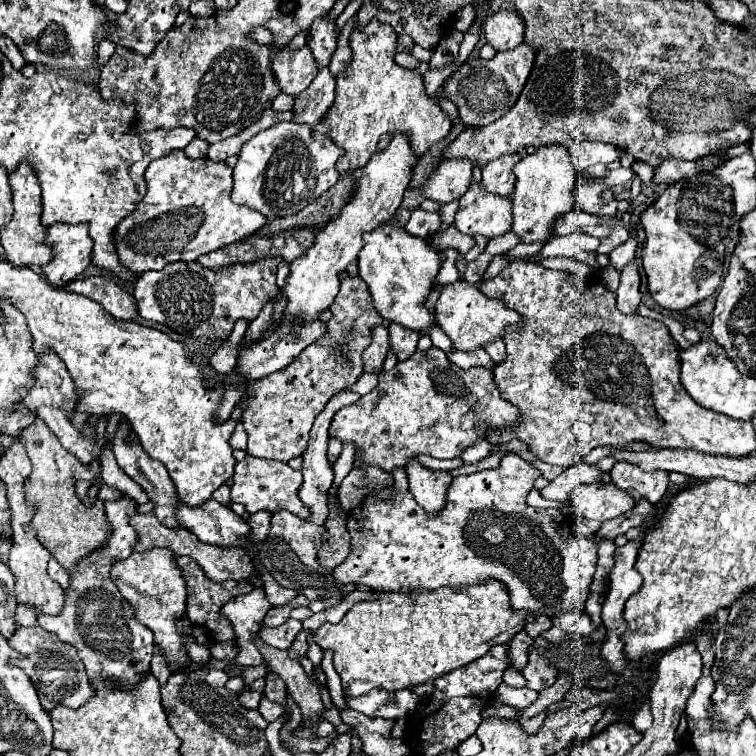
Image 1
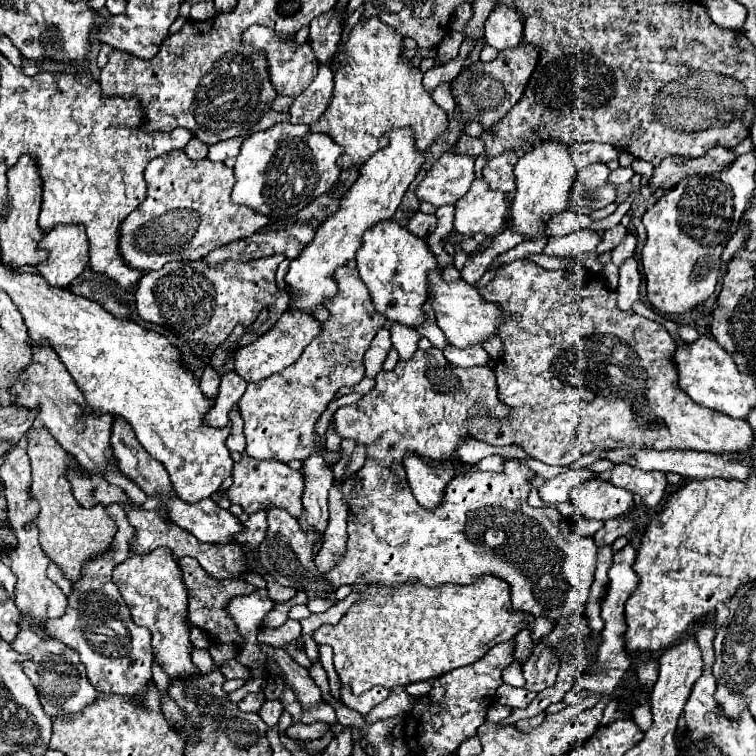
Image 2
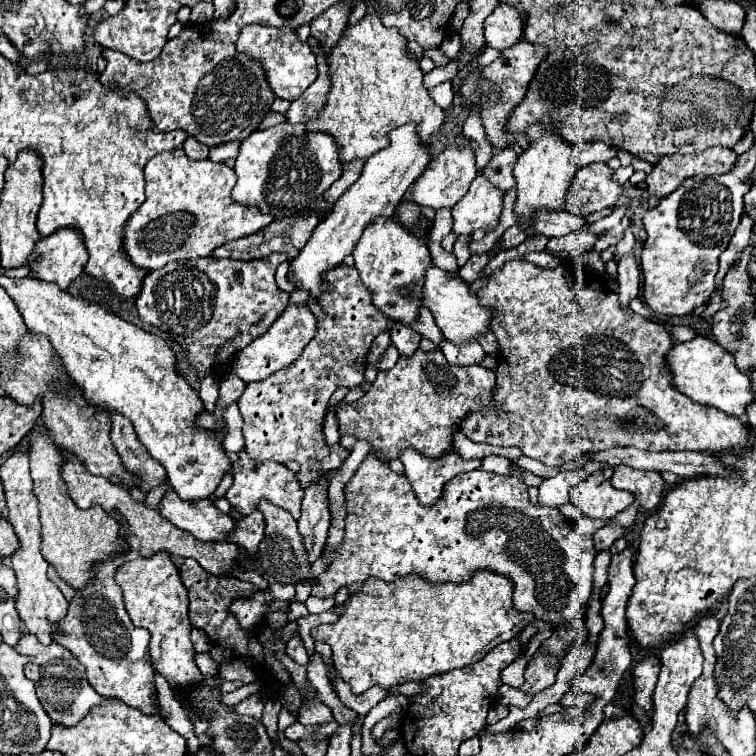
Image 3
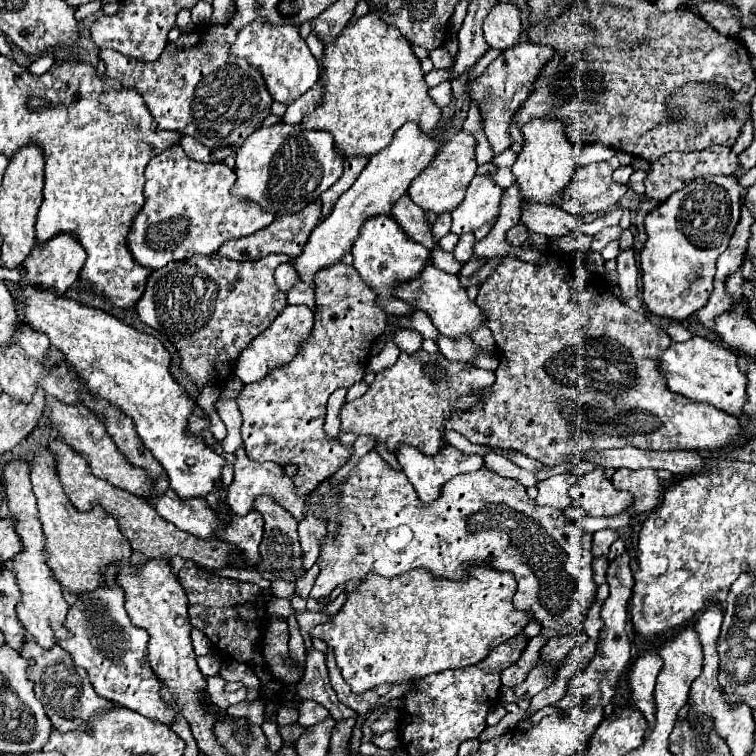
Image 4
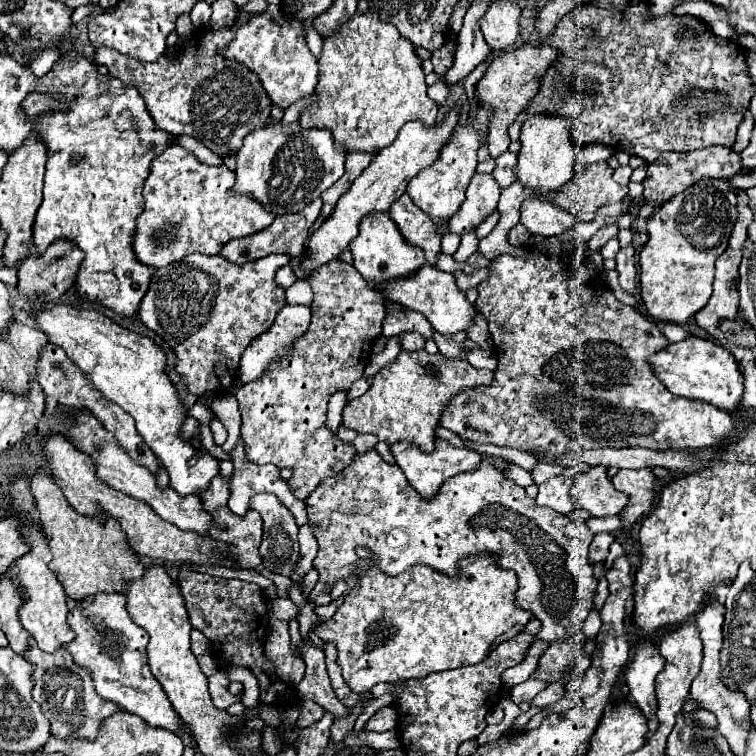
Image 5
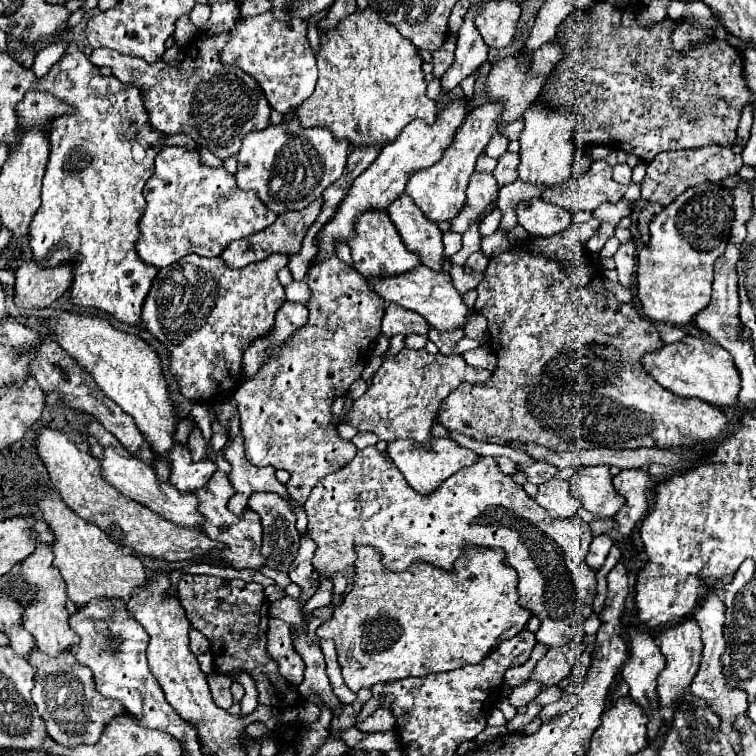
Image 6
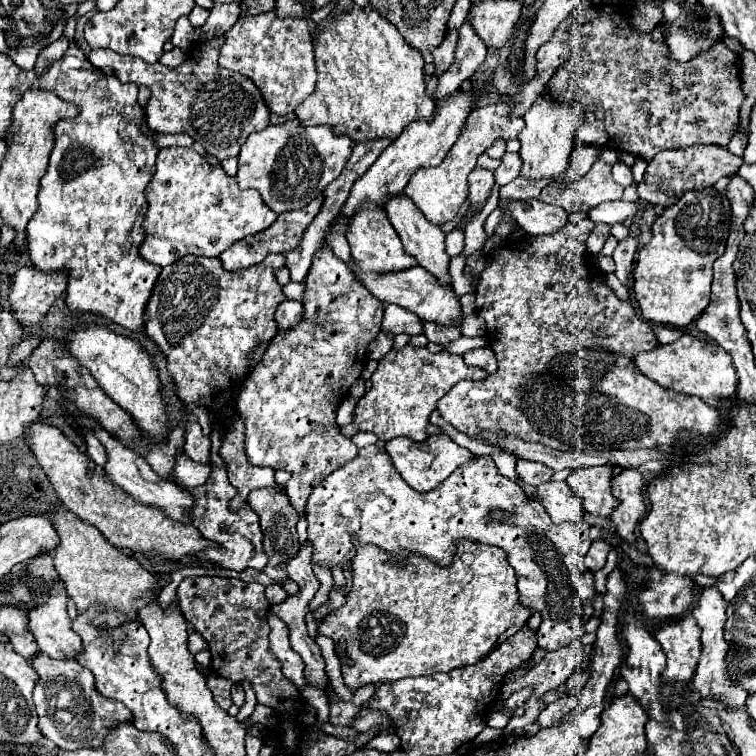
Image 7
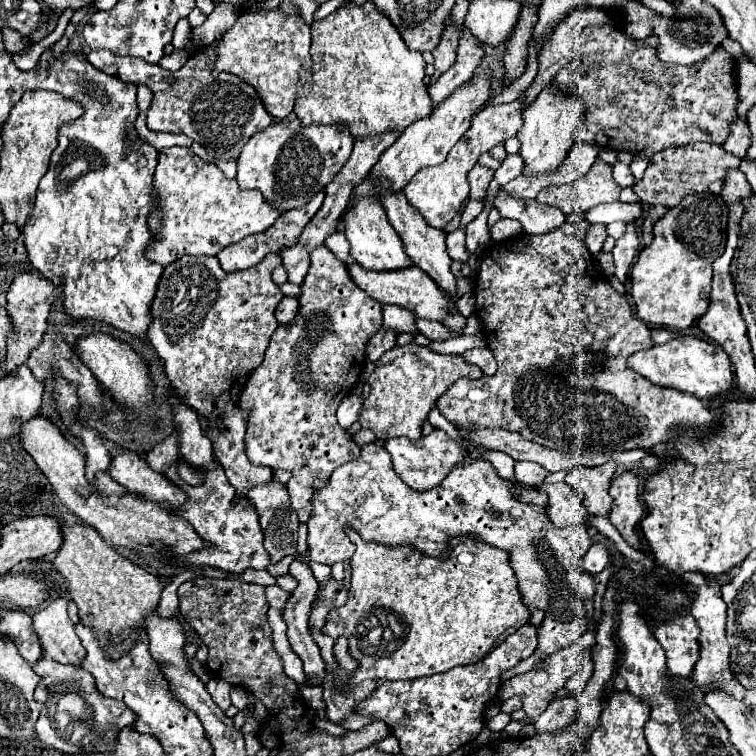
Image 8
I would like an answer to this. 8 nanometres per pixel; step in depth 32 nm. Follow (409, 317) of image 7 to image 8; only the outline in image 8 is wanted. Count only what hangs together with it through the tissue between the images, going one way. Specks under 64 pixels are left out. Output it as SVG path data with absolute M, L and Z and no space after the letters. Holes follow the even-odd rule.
M384 306L384 330L394 330L396 334L408 332L408 334L418 334L416 326L416 316L400 306Z

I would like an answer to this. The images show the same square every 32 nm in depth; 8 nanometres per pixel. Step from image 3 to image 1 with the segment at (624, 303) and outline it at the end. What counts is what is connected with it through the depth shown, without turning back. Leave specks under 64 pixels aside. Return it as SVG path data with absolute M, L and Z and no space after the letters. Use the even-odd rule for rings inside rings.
M632 262L622 270L622 278L620 278L620 288L616 292L618 296L618 310L622 314L638 314L638 306L640 306L640 274L638 274L638 266Z

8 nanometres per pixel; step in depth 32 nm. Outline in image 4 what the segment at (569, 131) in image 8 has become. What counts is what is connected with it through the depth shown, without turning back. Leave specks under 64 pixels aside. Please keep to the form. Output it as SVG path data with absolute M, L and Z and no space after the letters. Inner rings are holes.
M532 120L522 128L524 134L524 148L518 154L518 160L514 164L514 176L516 184L522 194L522 206L526 204L552 204L560 206L562 190L570 184L576 164L572 154L572 144L564 136L562 122L552 120Z

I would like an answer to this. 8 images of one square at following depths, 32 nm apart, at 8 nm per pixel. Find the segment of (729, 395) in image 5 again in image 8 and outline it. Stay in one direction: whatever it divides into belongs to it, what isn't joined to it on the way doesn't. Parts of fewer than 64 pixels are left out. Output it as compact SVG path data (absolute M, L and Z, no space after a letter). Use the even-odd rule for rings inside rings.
M678 336L668 344L636 352L628 358L628 368L636 370L638 374L642 374L658 386L690 392L706 402L712 402L720 394L728 394L734 386L734 370L730 356L718 344L704 342L694 336Z

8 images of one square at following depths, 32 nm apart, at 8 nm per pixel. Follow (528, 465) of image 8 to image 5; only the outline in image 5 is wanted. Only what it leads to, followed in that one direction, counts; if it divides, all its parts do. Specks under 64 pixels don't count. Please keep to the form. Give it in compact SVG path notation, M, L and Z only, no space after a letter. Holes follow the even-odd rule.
M538 462L536 468L531 471L533 481L536 485L540 485L553 476L560 475L565 468L557 464L546 464Z

